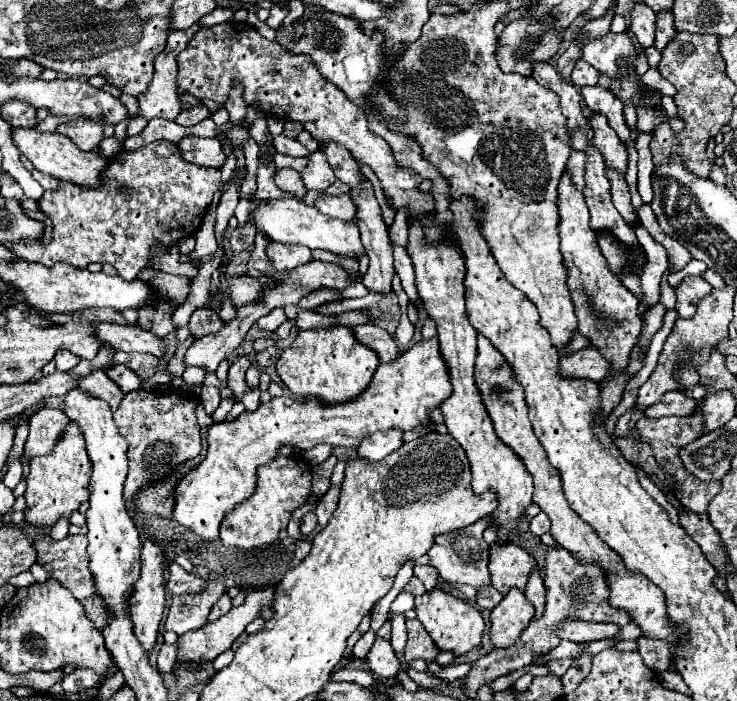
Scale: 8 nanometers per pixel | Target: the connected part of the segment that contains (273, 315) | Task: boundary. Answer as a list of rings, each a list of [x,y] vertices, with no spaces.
[[[274,308],[270,314],[266,314],[266,316],[262,316],[262,318],[258,320],[258,326],[260,326],[262,330],[270,330],[270,332],[274,332],[282,322],[286,322],[286,314],[284,314],[284,310],[282,310],[282,308]]]

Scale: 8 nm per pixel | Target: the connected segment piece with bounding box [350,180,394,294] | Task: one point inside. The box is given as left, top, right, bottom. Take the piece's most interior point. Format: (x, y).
(378, 279)

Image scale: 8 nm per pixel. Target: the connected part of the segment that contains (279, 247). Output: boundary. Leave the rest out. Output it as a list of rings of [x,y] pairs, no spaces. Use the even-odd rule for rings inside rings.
[[[272,242],[266,250],[268,258],[274,262],[274,268],[278,272],[284,272],[284,270],[292,270],[296,266],[302,266],[302,264],[308,264],[312,260],[312,254],[310,254],[310,248],[306,246],[290,246],[290,244],[278,244],[278,242]]]

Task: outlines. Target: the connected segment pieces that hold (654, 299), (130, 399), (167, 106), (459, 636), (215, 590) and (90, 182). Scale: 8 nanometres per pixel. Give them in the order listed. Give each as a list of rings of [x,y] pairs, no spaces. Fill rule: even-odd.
[[[642,224],[636,226],[636,236],[646,256],[646,264],[644,264],[642,280],[640,280],[644,290],[644,302],[640,302],[640,312],[644,314],[650,306],[658,304],[660,300],[660,280],[668,268],[668,258],[666,258],[664,246],[660,246]]]
[[[130,392],[124,396],[122,404],[114,412],[116,426],[120,434],[128,440],[128,478],[124,484],[124,500],[134,512],[134,496],[146,486],[164,480],[176,466],[196,458],[202,450],[200,426],[196,422],[198,398],[192,392],[168,392],[168,394],[148,394]]]
[[[194,24],[194,28],[188,28],[188,30],[178,30],[178,32],[170,32],[168,34],[168,40],[166,40],[166,48],[156,56],[154,60],[154,78],[152,78],[152,84],[148,86],[148,90],[138,96],[138,102],[140,102],[140,114],[130,118],[130,124],[128,124],[128,136],[136,136],[138,132],[144,130],[144,126],[148,124],[150,118],[166,118],[166,120],[174,120],[178,116],[178,112],[182,110],[180,108],[180,100],[178,100],[178,82],[176,82],[176,56],[178,52],[182,52],[182,48],[186,48],[186,44],[194,38],[194,34],[200,30],[198,24]]]
[[[434,588],[430,594],[416,596],[416,614],[440,652],[448,650],[454,656],[460,656],[460,654],[466,654],[472,648],[476,648],[482,640],[482,634],[484,634],[482,614],[472,604],[458,600],[440,588]]]
[[[208,580],[206,590],[200,596],[174,596],[166,614],[164,628],[176,632],[178,636],[202,628],[208,622],[210,608],[224,592],[226,588],[222,582]]]
[[[12,128],[12,142],[20,150],[20,154],[26,156],[34,164],[34,168],[40,172],[46,172],[56,176],[58,180],[70,180],[74,184],[88,186],[88,188],[102,186],[100,170],[102,166],[108,164],[108,160],[100,158],[96,152],[78,152],[78,146],[70,138],[58,132],[50,134],[50,132],[38,132],[34,128]]]

